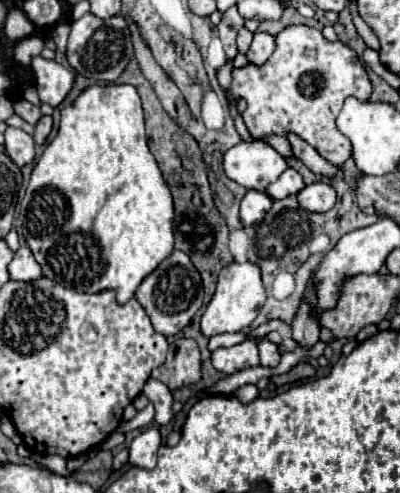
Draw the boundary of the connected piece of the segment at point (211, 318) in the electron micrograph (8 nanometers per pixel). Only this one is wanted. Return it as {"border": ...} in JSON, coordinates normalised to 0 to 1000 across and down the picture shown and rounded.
{"border":[[[615,529],[615,533],[580,533],[570,542],[560,542],[545,558],[540,594],[535,594],[530,611],[520,615],[520,623],[505,639],[505,651],[500,651],[505,680],[535,684],[535,680],[555,680],[555,675],[615,671],[625,663],[625,655],[640,647],[645,631],[655,627],[660,606],[665,606],[665,598],[660,598],[645,538]]]}

